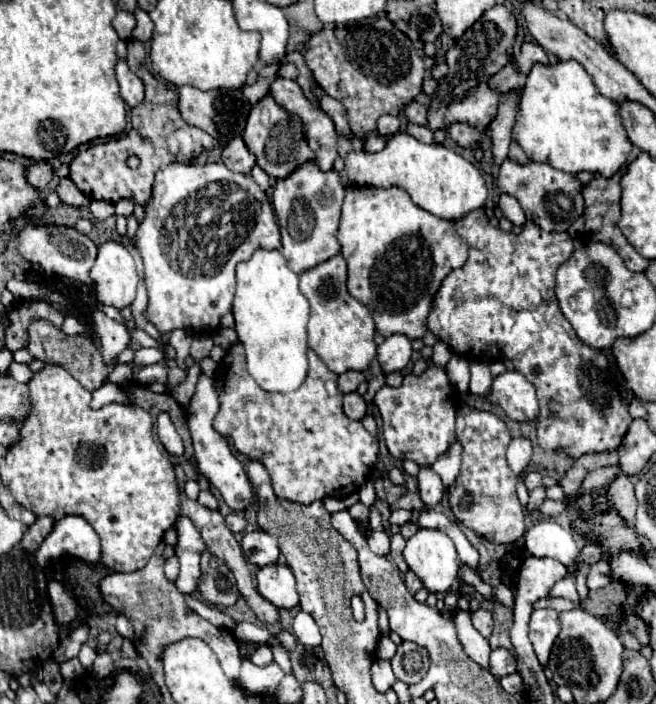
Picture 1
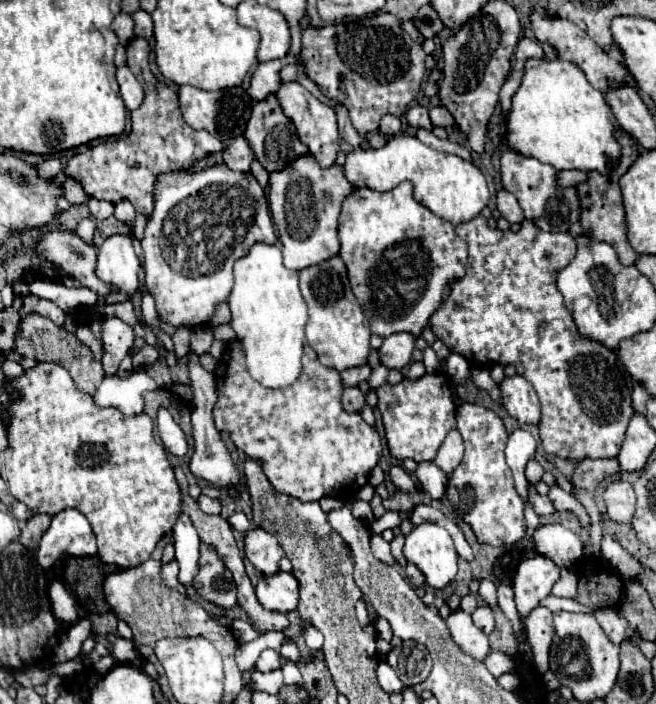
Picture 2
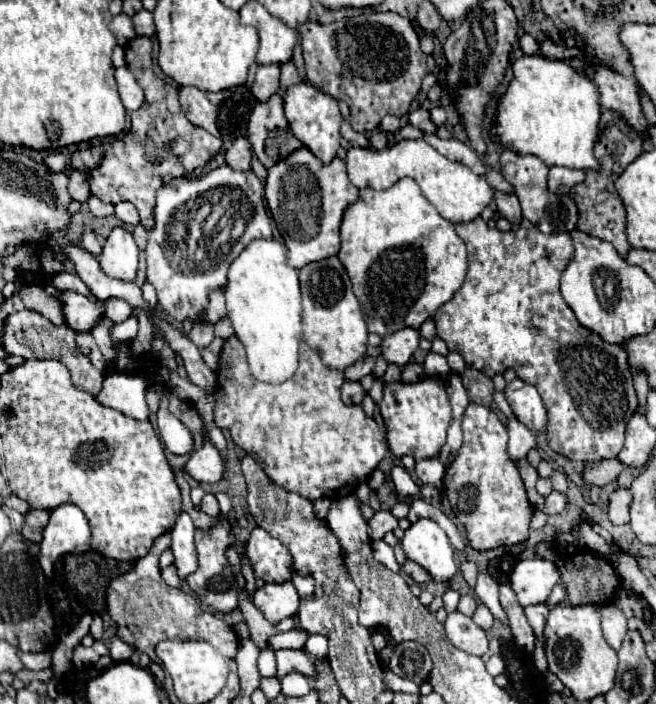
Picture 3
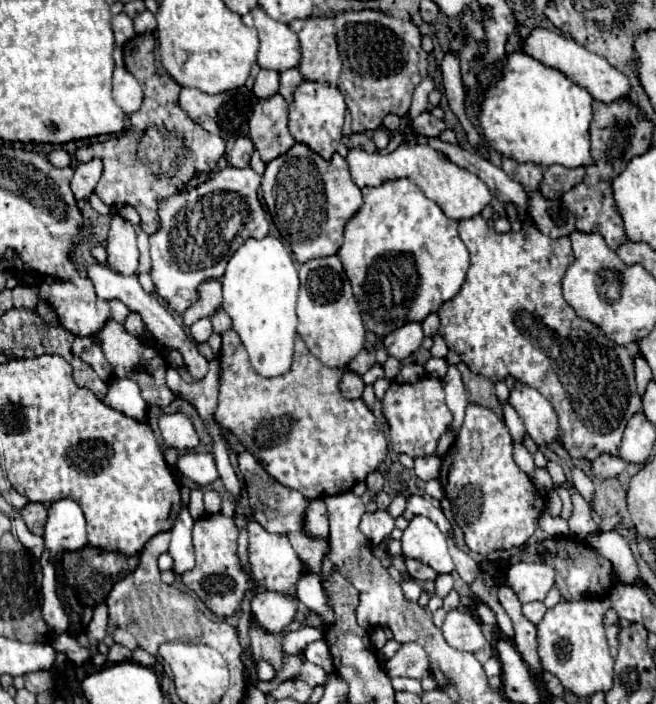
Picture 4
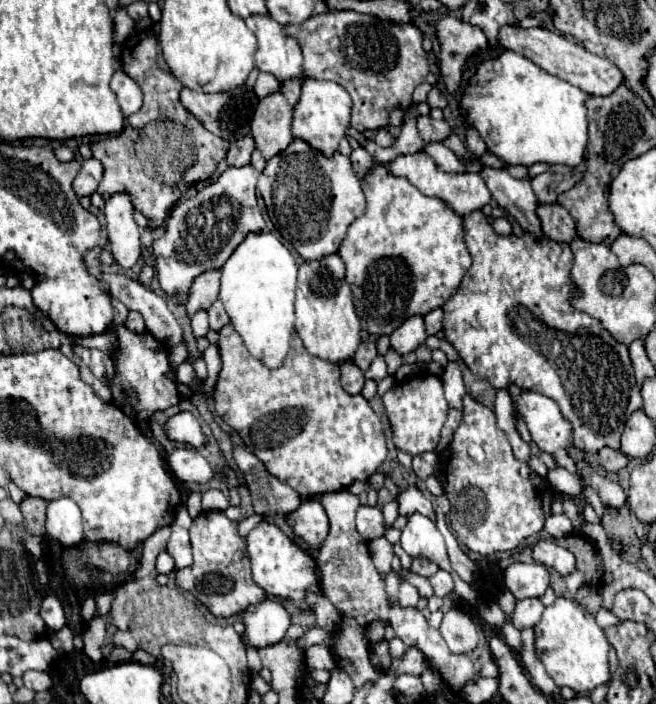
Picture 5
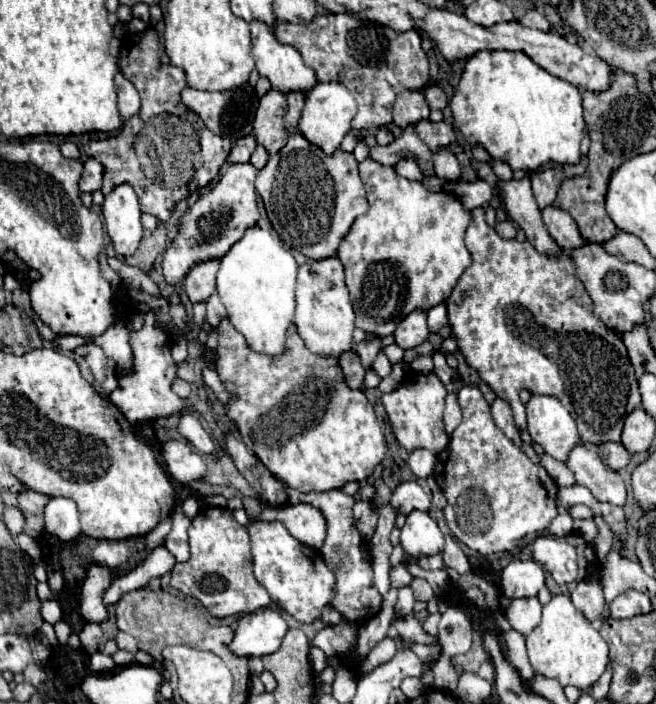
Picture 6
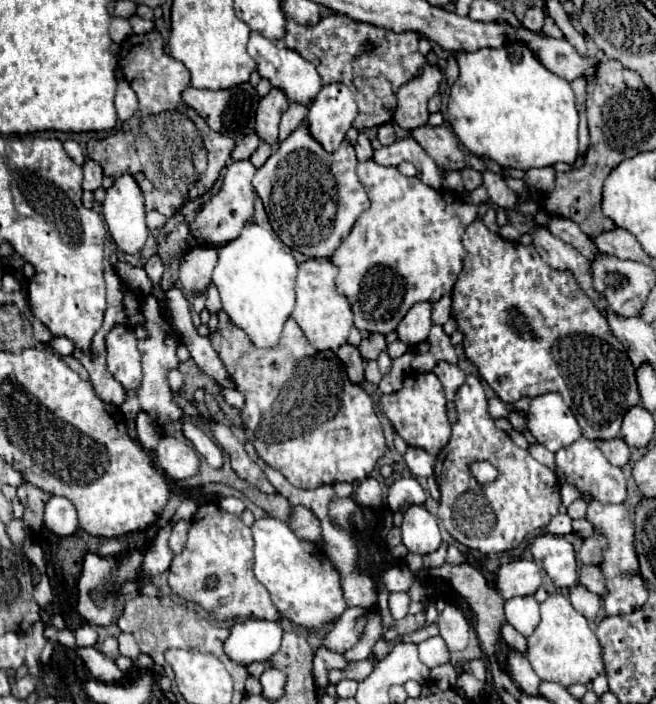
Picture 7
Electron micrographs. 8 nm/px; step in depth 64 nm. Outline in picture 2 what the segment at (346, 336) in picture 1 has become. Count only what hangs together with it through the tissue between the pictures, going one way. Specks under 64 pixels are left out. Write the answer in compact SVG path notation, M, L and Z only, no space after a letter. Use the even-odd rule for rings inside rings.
M340 256L300 270L300 290L308 306L306 340L316 350L320 362L338 372L366 364L370 354L370 324L350 290L346 266Z

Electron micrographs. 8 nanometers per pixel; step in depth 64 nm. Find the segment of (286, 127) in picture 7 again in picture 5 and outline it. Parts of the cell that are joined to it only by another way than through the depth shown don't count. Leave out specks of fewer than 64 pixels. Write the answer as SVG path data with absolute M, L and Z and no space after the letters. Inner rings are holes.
M292 78L292 80L286 80L280 88L280 92L286 96L286 100L296 106L298 100L300 100L300 80L298 78Z

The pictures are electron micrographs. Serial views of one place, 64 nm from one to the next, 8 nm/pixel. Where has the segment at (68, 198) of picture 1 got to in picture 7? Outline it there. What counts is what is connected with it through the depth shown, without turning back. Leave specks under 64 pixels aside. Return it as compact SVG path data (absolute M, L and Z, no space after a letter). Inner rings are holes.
M88 160L84 164L84 182L82 182L82 188L84 190L96 190L100 186L102 186L102 168L94 160Z

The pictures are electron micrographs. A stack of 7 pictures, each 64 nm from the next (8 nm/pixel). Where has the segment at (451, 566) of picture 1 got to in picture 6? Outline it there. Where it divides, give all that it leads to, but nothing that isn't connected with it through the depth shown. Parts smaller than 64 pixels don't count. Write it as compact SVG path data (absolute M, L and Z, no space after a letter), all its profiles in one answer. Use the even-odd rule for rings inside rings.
M412 510L406 516L400 544L408 556L432 556L444 550L444 536L428 512Z

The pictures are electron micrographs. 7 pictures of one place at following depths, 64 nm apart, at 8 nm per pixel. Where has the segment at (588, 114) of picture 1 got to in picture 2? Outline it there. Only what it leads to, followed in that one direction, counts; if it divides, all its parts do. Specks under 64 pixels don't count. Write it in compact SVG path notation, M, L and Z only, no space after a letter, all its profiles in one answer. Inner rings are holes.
M530 58L524 64L524 78L512 96L512 108L506 118L506 144L556 170L608 172L620 158L620 144L614 138L612 112L604 94L592 88L584 72L574 64L548 58Z

